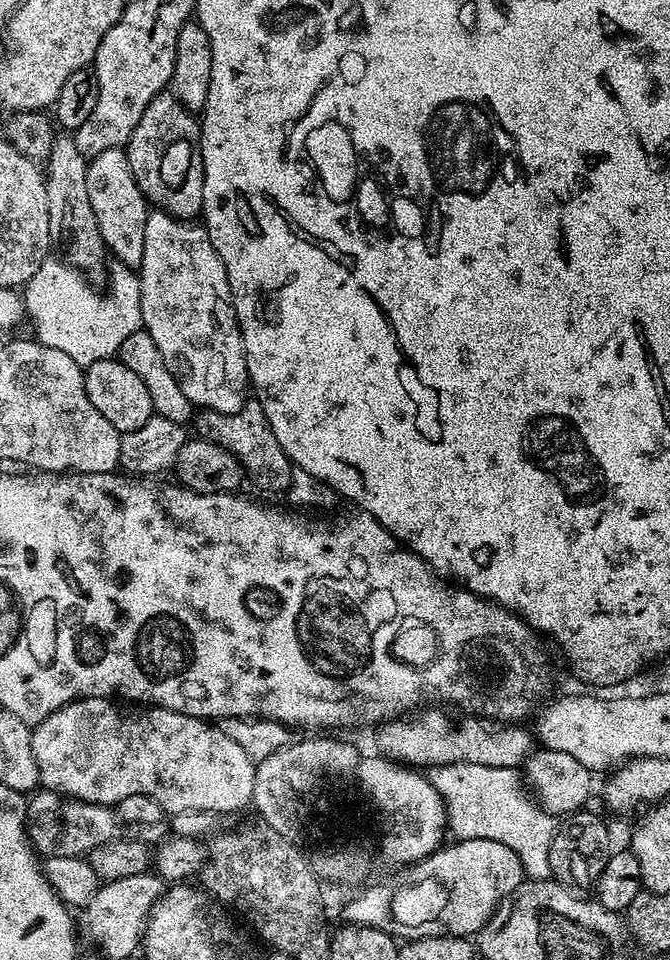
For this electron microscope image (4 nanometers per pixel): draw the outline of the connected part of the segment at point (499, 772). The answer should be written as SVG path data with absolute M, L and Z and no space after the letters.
M450 764L437 767L430 776L434 790L444 799L448 811L449 833L456 840L490 838L510 846L524 867L525 877L547 880L550 870L550 842L558 827L557 817L544 811L526 791L525 781L516 768L498 766Z

